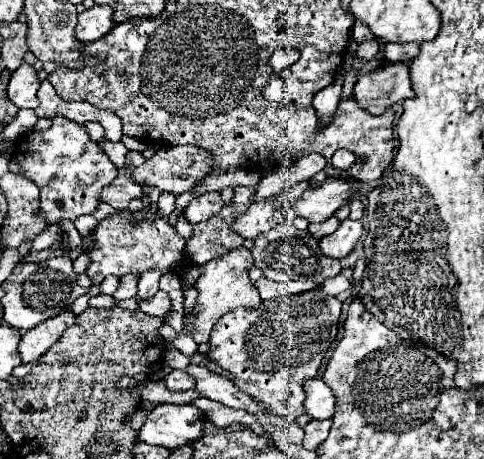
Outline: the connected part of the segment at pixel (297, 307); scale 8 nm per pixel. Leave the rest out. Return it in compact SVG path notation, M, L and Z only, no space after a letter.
M311 289L301 295L293 295L279 301L263 301L257 309L235 309L221 317L217 327L213 327L207 359L215 361L223 369L235 375L235 385L241 391L247 391L253 399L265 405L267 411L281 415L287 421L295 421L297 415L303 415L301 403L305 401L303 383L317 377L319 365L325 357L325 351L337 337L337 323L341 315L341 301L337 297L325 295L321 289Z

